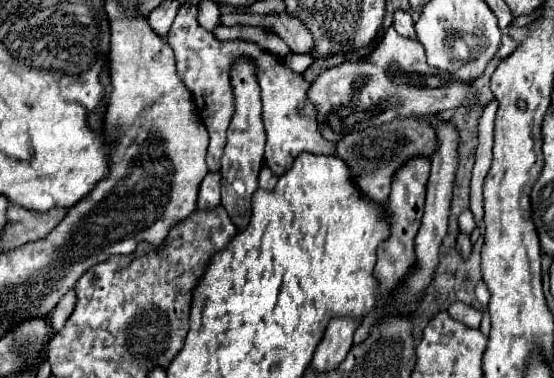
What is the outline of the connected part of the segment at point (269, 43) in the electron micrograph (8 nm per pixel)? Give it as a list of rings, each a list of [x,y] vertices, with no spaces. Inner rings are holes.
[[[219,26],[219,30],[215,30],[213,34],[217,34],[217,38],[223,38],[223,40],[235,40],[235,38],[241,38],[241,40],[251,40],[255,42],[257,46],[261,46],[263,50],[269,50],[271,54],[277,54],[279,58],[285,58],[287,54],[291,54],[289,46],[283,44],[283,40],[273,34],[273,32],[267,32],[263,28],[251,28],[251,26]]]

